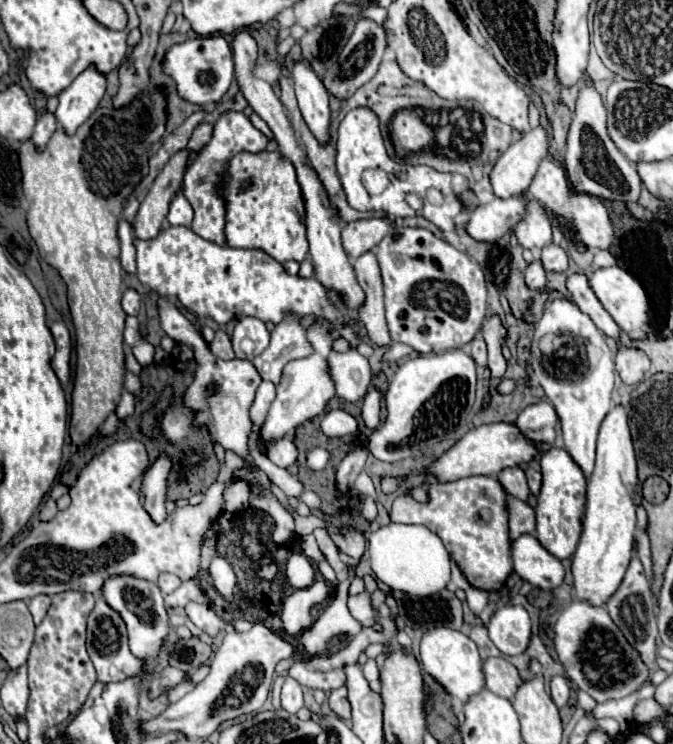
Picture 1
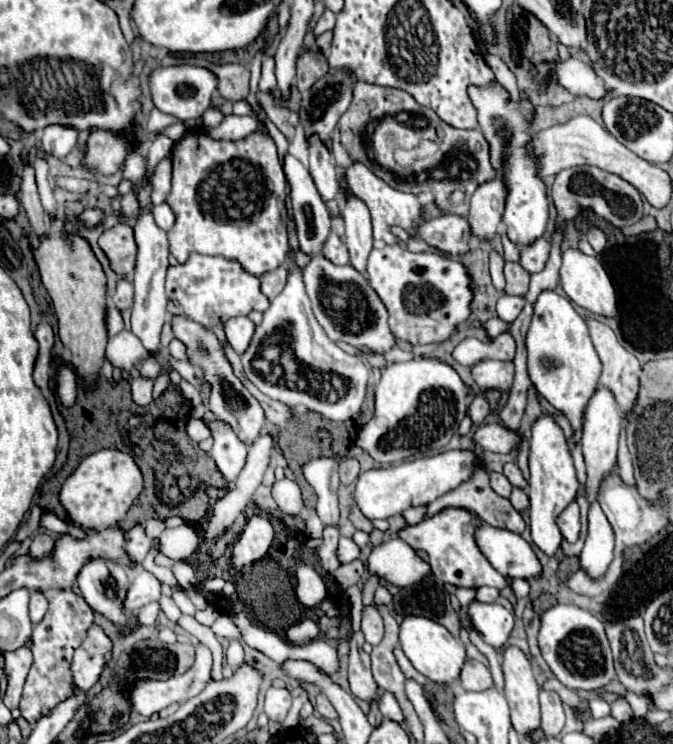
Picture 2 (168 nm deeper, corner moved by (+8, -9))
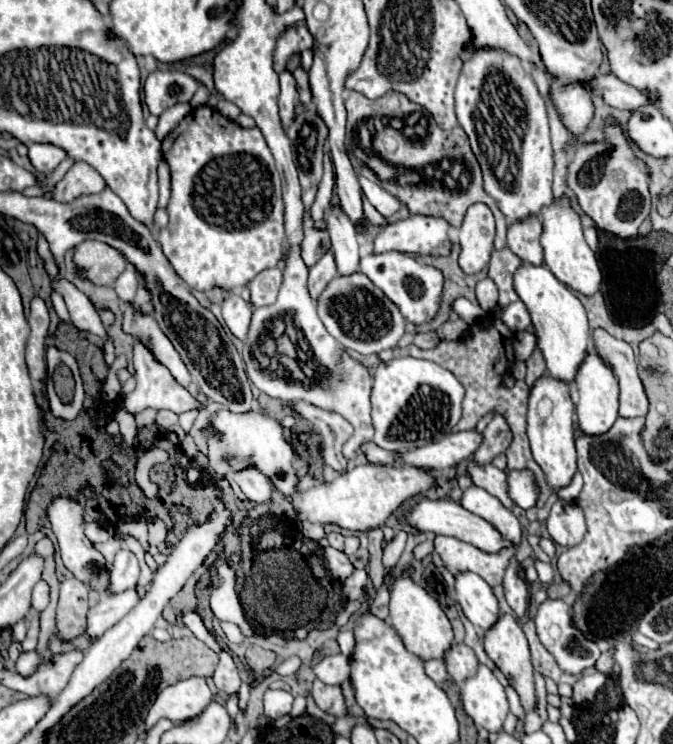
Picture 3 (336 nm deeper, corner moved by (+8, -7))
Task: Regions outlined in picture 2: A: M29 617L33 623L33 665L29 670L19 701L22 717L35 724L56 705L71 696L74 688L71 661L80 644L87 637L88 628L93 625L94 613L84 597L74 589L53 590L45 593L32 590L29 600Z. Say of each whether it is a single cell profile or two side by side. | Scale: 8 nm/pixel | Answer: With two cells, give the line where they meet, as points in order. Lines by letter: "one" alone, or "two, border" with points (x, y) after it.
A: two, border (48, 593), (46, 612), (33, 626)

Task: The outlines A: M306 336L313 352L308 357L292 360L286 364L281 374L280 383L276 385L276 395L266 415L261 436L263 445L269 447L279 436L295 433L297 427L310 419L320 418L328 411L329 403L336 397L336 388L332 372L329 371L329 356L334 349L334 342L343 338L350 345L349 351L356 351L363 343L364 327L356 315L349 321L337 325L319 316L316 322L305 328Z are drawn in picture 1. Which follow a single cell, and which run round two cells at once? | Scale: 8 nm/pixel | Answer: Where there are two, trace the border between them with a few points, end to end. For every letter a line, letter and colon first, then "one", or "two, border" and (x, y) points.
A: one

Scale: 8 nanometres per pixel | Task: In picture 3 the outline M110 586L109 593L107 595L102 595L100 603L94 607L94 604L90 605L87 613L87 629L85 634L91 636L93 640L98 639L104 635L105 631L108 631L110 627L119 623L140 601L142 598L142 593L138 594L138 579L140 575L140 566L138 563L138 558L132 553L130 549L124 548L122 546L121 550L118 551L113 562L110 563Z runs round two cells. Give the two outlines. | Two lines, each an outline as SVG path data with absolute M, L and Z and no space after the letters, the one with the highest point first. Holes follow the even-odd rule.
M122 546L113 562L110 563L109 593L121 593L122 591L138 586L140 566L138 558L130 549Z
M138 586L128 588L121 593L107 593L102 595L100 603L94 607L90 605L87 613L87 629L85 634L91 636L93 640L98 639L108 631L110 627L119 623L140 601L142 593Z

